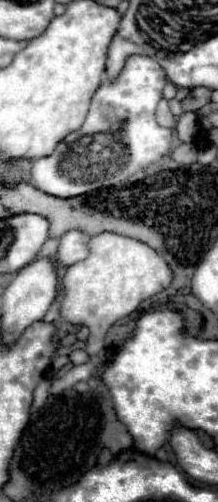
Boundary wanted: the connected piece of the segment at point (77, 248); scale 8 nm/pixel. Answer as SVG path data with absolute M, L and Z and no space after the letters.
M71 230L61 236L61 244L59 244L59 252L57 252L57 260L61 264L71 266L87 256L89 256L89 236L87 234L83 234L79 230Z

